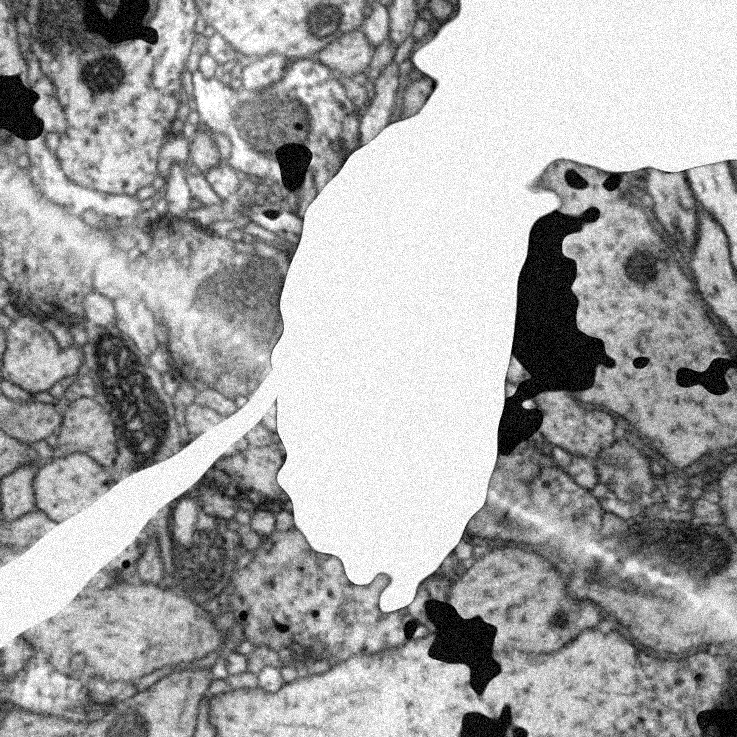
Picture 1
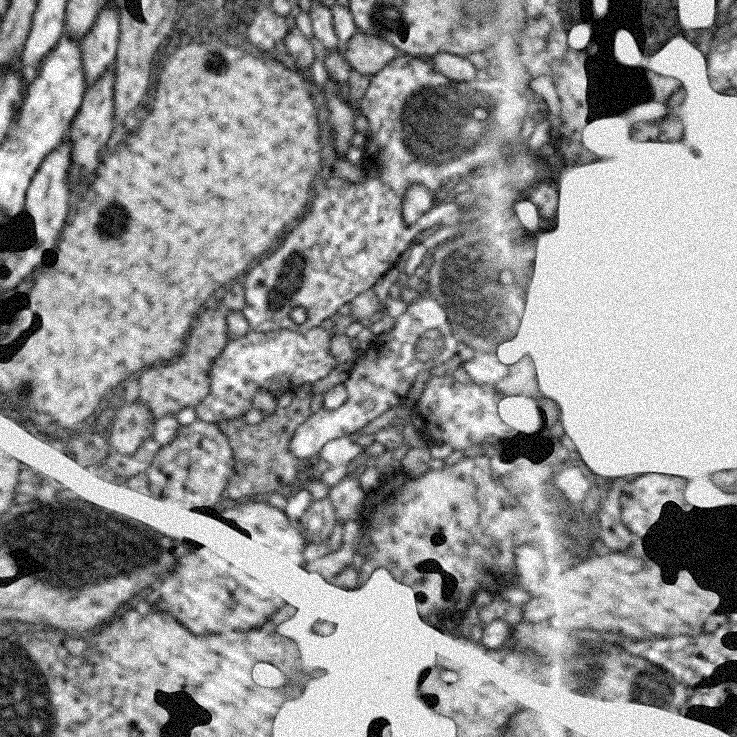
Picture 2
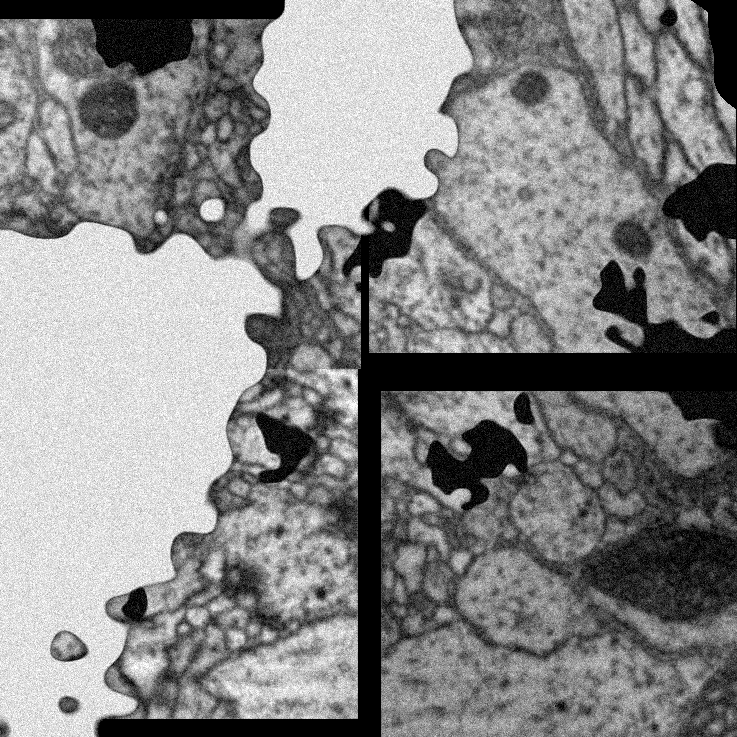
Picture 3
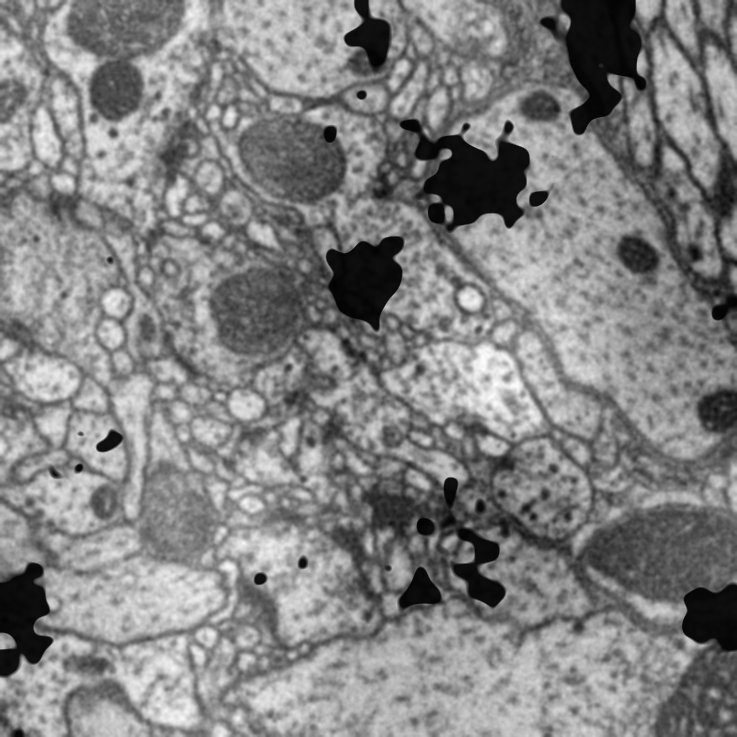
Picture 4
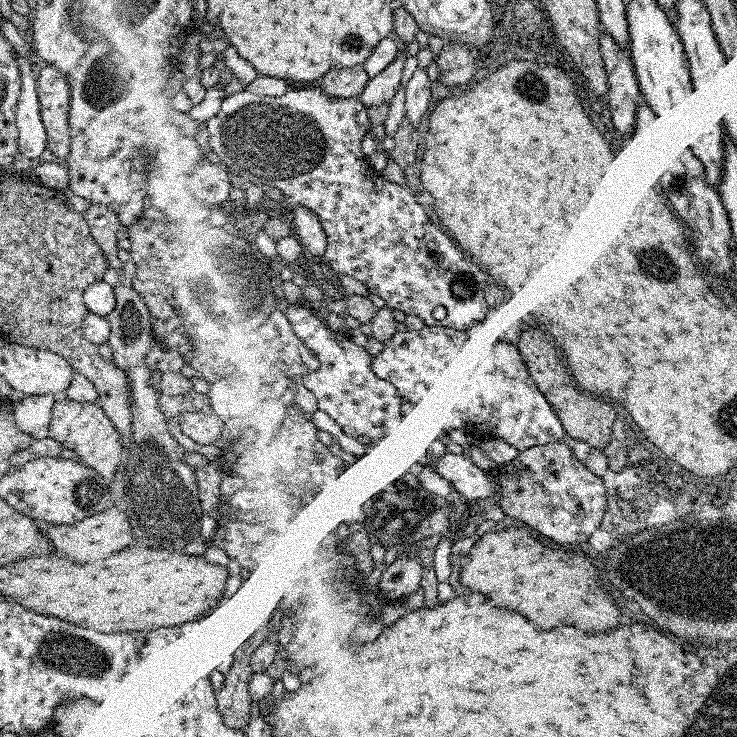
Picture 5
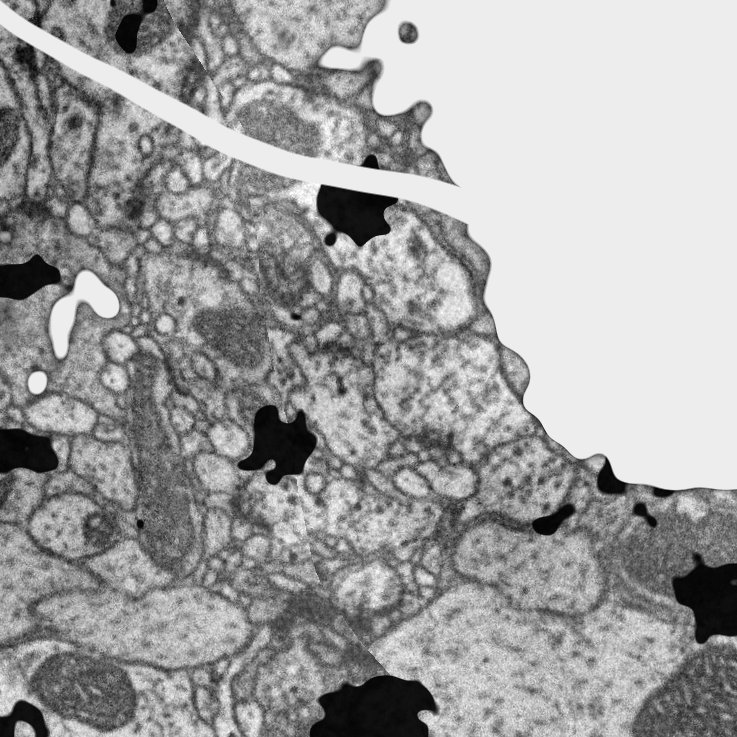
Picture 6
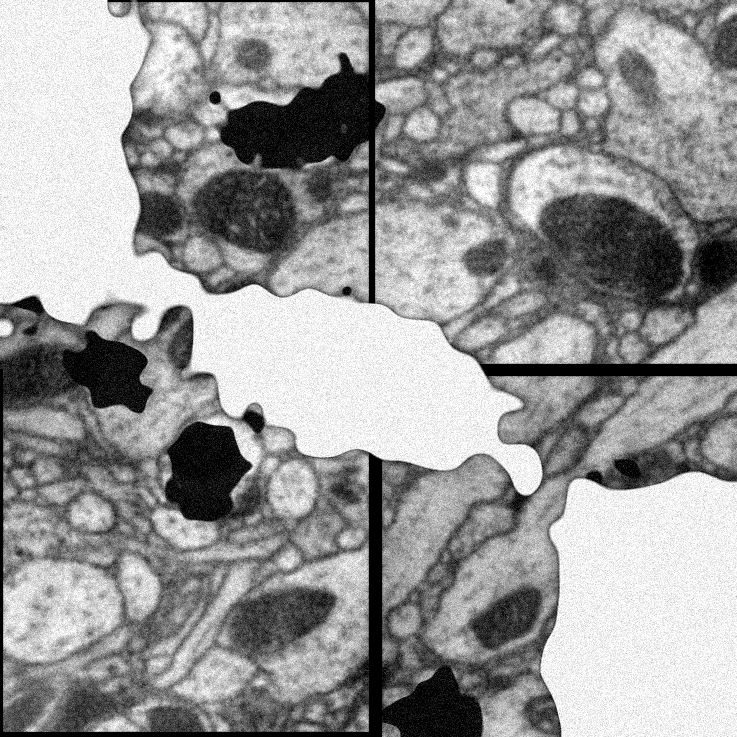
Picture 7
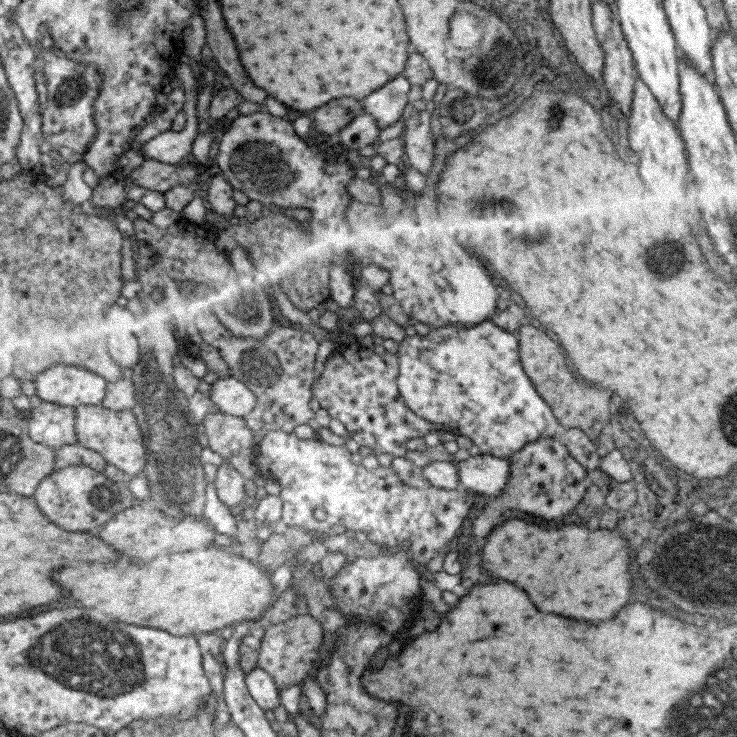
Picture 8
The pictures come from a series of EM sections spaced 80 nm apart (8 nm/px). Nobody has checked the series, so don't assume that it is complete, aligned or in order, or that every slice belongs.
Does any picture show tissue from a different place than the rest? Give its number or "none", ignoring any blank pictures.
7

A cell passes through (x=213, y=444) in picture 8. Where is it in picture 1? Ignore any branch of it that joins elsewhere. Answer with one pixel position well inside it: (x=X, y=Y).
(x=201, y=421)

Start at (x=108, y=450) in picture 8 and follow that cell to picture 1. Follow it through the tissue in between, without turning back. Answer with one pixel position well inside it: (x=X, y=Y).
(x=87, y=428)

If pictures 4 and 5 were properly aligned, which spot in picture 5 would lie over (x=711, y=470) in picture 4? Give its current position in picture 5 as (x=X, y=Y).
(x=727, y=479)

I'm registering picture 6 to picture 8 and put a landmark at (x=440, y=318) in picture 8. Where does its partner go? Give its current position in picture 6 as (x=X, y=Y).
(x=418, y=319)

